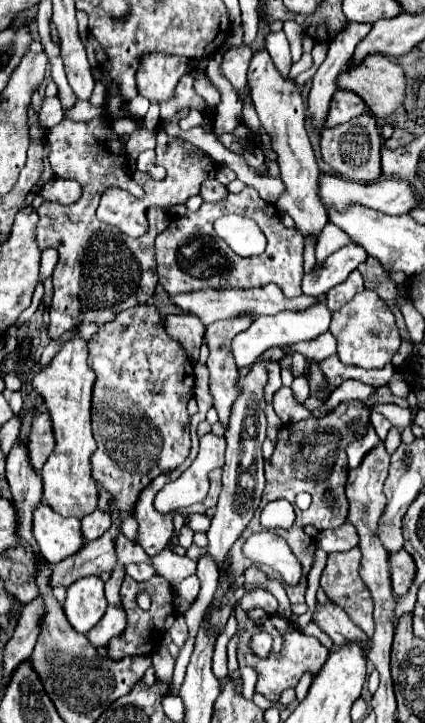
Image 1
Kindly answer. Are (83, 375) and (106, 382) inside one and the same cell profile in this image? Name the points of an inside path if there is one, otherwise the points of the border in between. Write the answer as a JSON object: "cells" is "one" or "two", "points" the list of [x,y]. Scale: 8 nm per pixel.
{"cells":"two","points":[[90,341],[89,365],[92,366],[96,373],[91,415],[92,434],[96,441],[96,451],[91,455],[91,460]]}

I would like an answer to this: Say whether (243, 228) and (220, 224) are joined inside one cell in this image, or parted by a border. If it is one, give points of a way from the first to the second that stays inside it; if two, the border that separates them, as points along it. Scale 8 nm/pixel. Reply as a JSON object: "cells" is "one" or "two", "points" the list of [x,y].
{"cells":"one","points":[[232,225]]}

